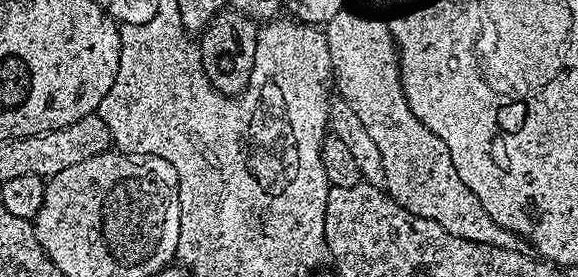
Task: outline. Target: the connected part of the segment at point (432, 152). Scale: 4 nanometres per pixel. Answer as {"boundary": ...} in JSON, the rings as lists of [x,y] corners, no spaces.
{"boundary":[[[426,130],[425,133],[420,133],[420,141],[404,141],[404,149],[388,149],[383,155],[383,184],[390,196],[406,211],[419,217],[434,219],[440,222],[440,226],[447,233],[458,235],[467,241],[477,241],[499,249],[517,248],[516,234],[508,229],[503,229],[498,223],[494,223],[494,219],[490,219],[490,215],[486,215],[486,207],[482,207],[482,203],[474,195],[474,191],[470,191],[470,187],[466,187],[466,183],[462,183],[462,179],[458,177],[458,171],[454,171],[454,159],[450,159],[450,151],[446,151],[446,143],[442,143],[442,139],[438,139],[438,135]]]}

